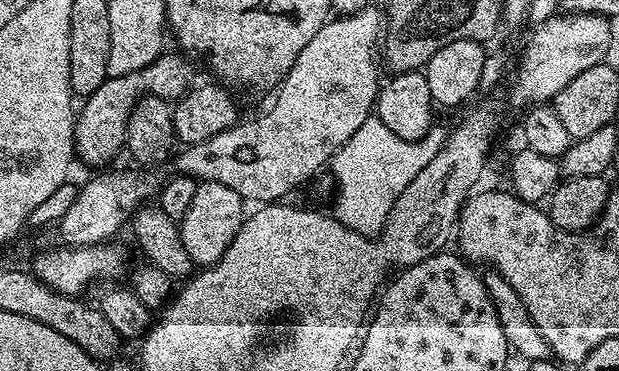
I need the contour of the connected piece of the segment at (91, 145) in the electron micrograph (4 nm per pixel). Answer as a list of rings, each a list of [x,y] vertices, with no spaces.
[[[162,53],[159,58],[140,71],[108,77],[101,84],[101,88],[97,88],[97,92],[82,99],[83,107],[80,105],[75,115],[75,152],[80,163],[83,161],[87,166],[103,168],[111,164],[106,162],[113,161],[118,156],[119,150],[121,154],[127,141],[127,121],[144,94],[155,94],[158,98],[170,99],[171,90],[186,92],[192,89],[196,81],[195,70],[191,67],[192,59],[182,53],[174,53]]]

